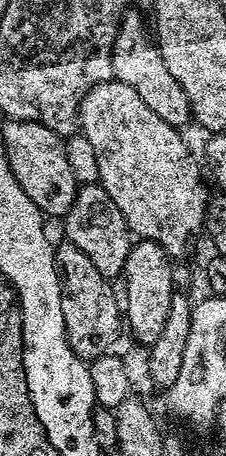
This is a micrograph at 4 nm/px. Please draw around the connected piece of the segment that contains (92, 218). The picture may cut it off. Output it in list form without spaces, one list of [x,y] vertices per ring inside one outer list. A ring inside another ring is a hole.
[[[95,183],[79,188],[72,207],[66,212],[64,224],[65,240],[76,243],[76,247],[80,247],[80,251],[84,251],[88,259],[92,259],[100,275],[111,279],[122,277],[124,263],[128,259],[128,251],[132,244],[132,234],[126,225],[124,215],[120,215],[120,207],[116,207],[116,203],[108,199],[108,191],[104,191],[102,185]]]

